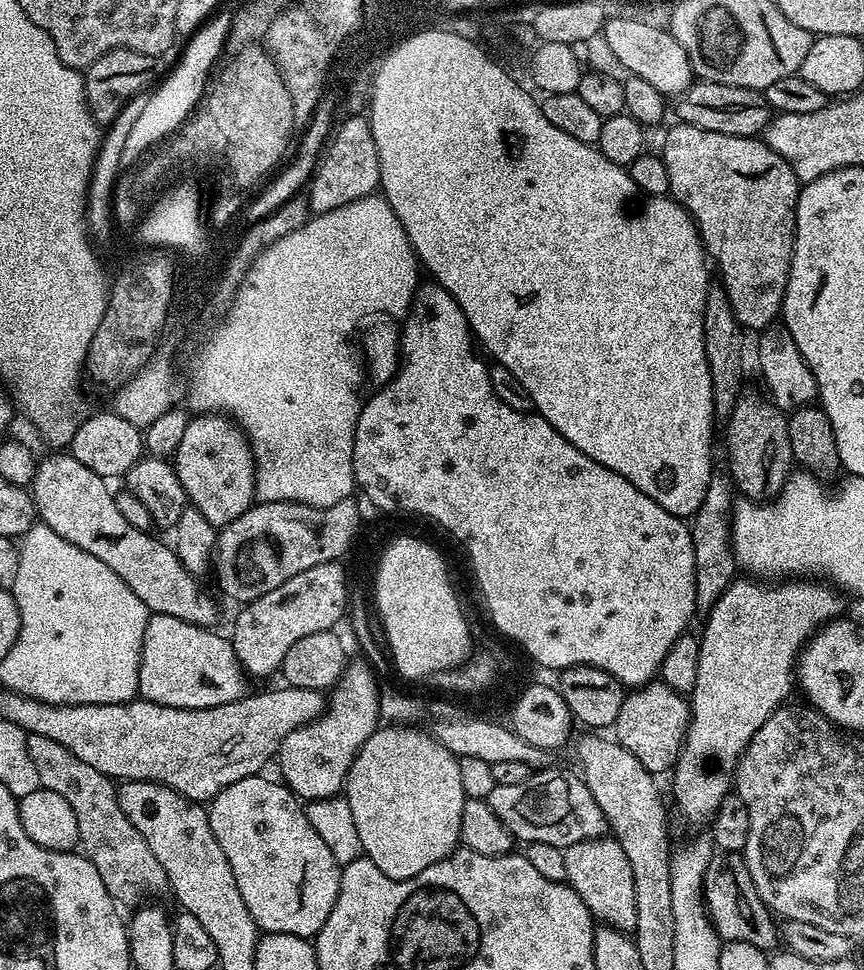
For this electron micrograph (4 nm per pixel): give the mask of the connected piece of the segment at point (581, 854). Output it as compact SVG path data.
M614 838L584 840L564 849L566 883L586 902L593 917L623 932L631 933L636 927L634 902L634 874L622 846Z

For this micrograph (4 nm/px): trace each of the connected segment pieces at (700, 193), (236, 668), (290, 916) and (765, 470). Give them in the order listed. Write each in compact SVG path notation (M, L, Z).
M676 122L673 125L673 128L664 136L664 152L662 151L666 174L670 174L668 190L671 199L677 200L690 213L692 221L696 223L696 229L700 231L700 241L704 243L705 253L710 257L715 271L716 268L720 271L721 281L719 280L719 283L730 298L730 306L734 310L741 328L745 330L767 328L769 324L777 323L784 307L784 295L792 265L792 247L796 241L796 203L800 197L802 181L794 174L790 162L786 162L786 158L782 158L782 154L778 154L770 145L764 143L763 139L754 136L714 134L714 130L702 130L698 126L690 126L683 122Z
M166 614L149 615L138 670L138 692L143 699L162 706L206 710L210 706L222 706L226 702L241 700L249 691L247 682L249 683L246 673L241 668L227 635L219 636L212 628L199 628L182 618L170 618Z
M261 774L242 778L222 788L207 805L210 830L214 830L214 838L218 838L222 854L226 854L230 870L234 870L238 894L242 894L242 902L246 902L246 910L250 910L250 918L254 918L257 929L261 933L277 932L314 938L318 930L322 930L322 922L330 918L330 910L338 898L341 865L336 863L329 847L311 826L305 805L287 784L276 778L267 780L266 777Z
M741 391L734 410L726 417L728 424L728 466L735 491L741 497L757 502L767 502L780 495L789 476L794 471L794 461L790 450L788 416L781 412L771 399L759 396L756 392Z

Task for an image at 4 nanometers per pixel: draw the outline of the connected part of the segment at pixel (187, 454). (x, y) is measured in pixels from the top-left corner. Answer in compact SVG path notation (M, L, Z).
M196 414L187 421L185 429L182 433L182 440L177 446L174 453L174 467L176 469L176 477L178 482L182 482L182 490L186 497L187 503L191 507L198 510L198 514L202 514L202 518L206 518L206 522L210 522L217 530L224 528L230 522L234 522L234 518L238 518L242 514L246 514L246 510L252 507L254 497L256 495L256 465L252 459L252 446L248 443L247 436L236 427L231 419L225 418L220 414Z

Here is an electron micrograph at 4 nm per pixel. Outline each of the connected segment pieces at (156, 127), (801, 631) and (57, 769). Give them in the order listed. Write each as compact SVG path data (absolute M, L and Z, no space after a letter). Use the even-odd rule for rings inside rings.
M217 13L200 25L187 39L185 43L187 46L180 62L170 76L166 79L163 77L161 82L149 93L149 100L145 109L127 135L121 154L121 164L124 168L135 165L150 149L153 149L174 132L178 120L184 116L184 112L190 108L190 104L198 96L202 80L204 80L206 66L214 58L214 54L222 42L224 32L226 32L226 18L222 18Z
M736 578L732 581L732 584L726 586L725 592L714 602L713 608L706 614L705 620L708 621L704 624L704 633L699 633L698 636L700 642L700 649L698 650L698 682L694 682L694 690L690 694L692 717L688 719L688 733L684 739L684 748L676 760L674 771L671 773L671 776L673 775L672 796L676 799L676 808L692 824L707 825L712 817L715 816L722 800L733 791L736 764L740 760L740 755L746 750L750 738L754 738L754 734L758 734L758 730L770 718L770 714L774 714L774 710L782 707L785 701L787 701L784 699L791 694L792 688L794 692L796 665L800 653L804 650L805 644L826 623L837 619L843 613L840 611L844 608L845 597L831 583L821 582L816 578L788 578L783 582L765 582L760 578L744 579L748 580Z
M29 736L28 753L34 770L38 770L40 787L54 790L54 794L62 794L62 798L70 802L74 818L78 818L79 847L94 870L98 870L102 882L106 882L106 890L110 890L113 900L121 905L136 906L145 898L160 898L156 896L169 891L166 870L162 870L150 846L146 846L146 838L142 838L142 834L134 830L130 818L122 814L116 797L117 785L109 777L94 770L94 766L86 766L82 758L74 758L66 746L58 746L58 742L50 738Z

